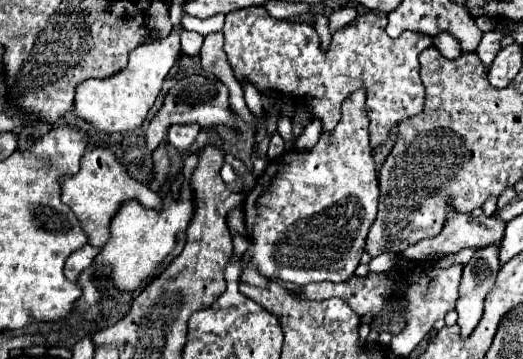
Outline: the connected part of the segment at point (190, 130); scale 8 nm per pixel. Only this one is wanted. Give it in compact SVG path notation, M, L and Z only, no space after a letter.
M175 124L169 128L169 144L177 150L189 150L199 134L199 126L195 124Z

